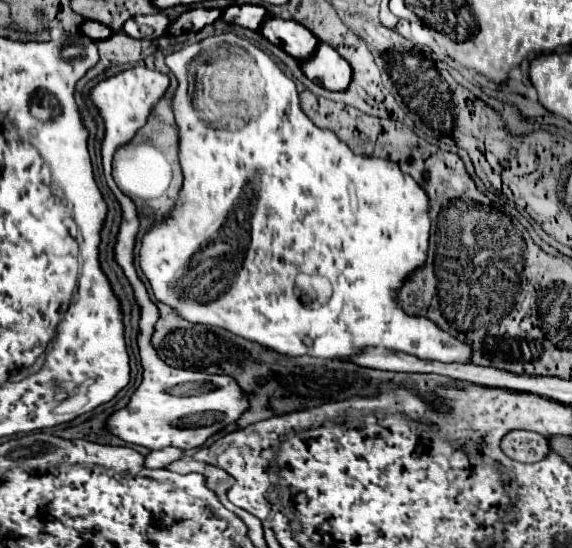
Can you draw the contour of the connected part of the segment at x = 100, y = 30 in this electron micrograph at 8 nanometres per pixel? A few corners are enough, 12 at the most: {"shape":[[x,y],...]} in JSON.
{"shape":[[84,21],[82,33],[100,41],[110,37],[110,29],[96,21]]}

